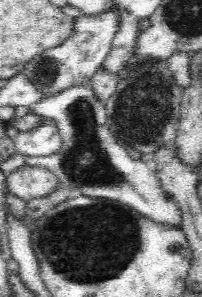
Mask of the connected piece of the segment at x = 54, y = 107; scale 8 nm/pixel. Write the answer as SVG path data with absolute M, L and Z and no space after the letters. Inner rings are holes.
M89 86L71 87L55 97L29 105L29 111L52 121L60 133L62 144L57 153L48 157L25 157L25 165L47 169L58 177L57 190L79 189L87 197L112 199L129 205L155 223L181 228L181 210L165 193L152 165L134 160L125 148L117 144L116 138L111 138L105 103L94 97L93 89Z

